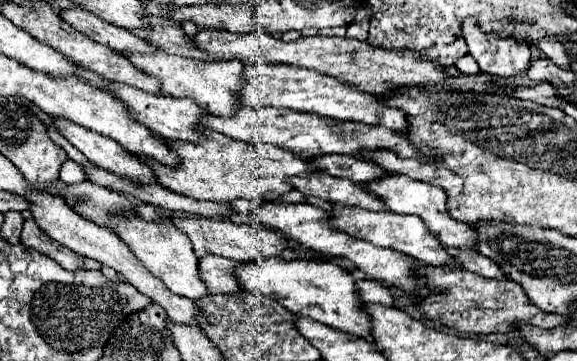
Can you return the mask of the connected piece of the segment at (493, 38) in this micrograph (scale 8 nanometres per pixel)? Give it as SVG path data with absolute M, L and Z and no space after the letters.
M473 17L465 19L461 29L469 45L469 53L475 57L483 73L507 79L523 73L531 65L529 45L525 45L523 41L501 37L501 33L485 33Z

